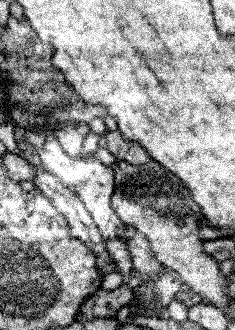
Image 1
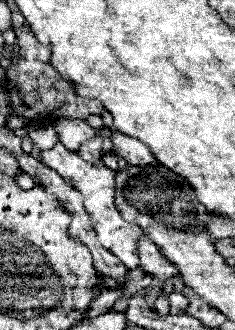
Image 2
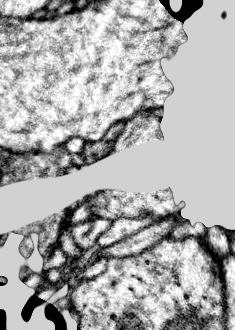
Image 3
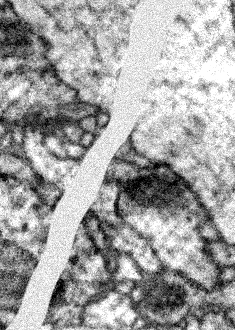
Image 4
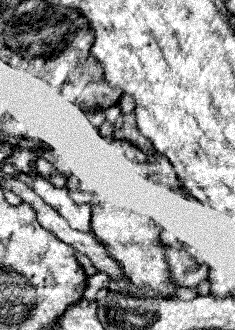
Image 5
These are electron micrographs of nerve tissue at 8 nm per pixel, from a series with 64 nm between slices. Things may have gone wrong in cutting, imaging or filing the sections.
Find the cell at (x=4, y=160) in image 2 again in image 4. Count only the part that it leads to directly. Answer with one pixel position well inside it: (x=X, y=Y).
(x=8, y=165)

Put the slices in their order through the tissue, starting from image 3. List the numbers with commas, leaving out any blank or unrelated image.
3, 5, 4, 1, 2

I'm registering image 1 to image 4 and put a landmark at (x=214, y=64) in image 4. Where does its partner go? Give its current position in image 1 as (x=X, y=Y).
(x=193, y=55)

